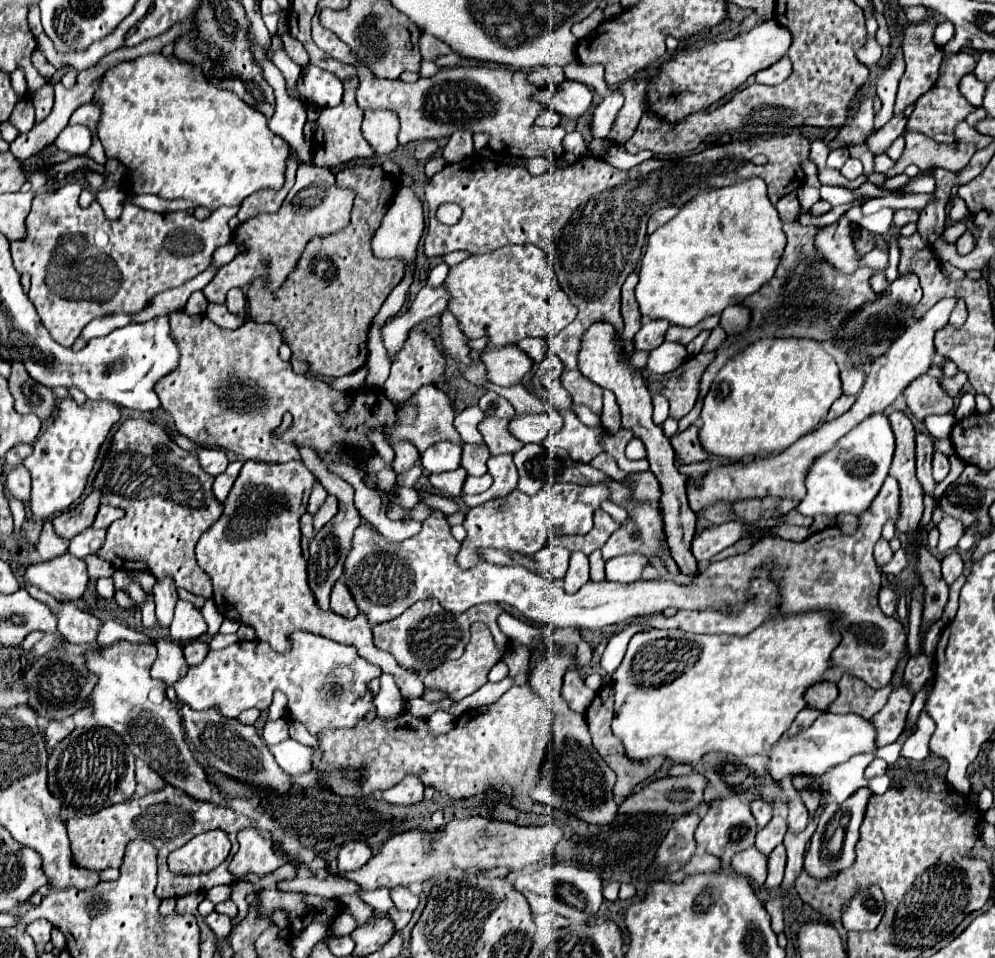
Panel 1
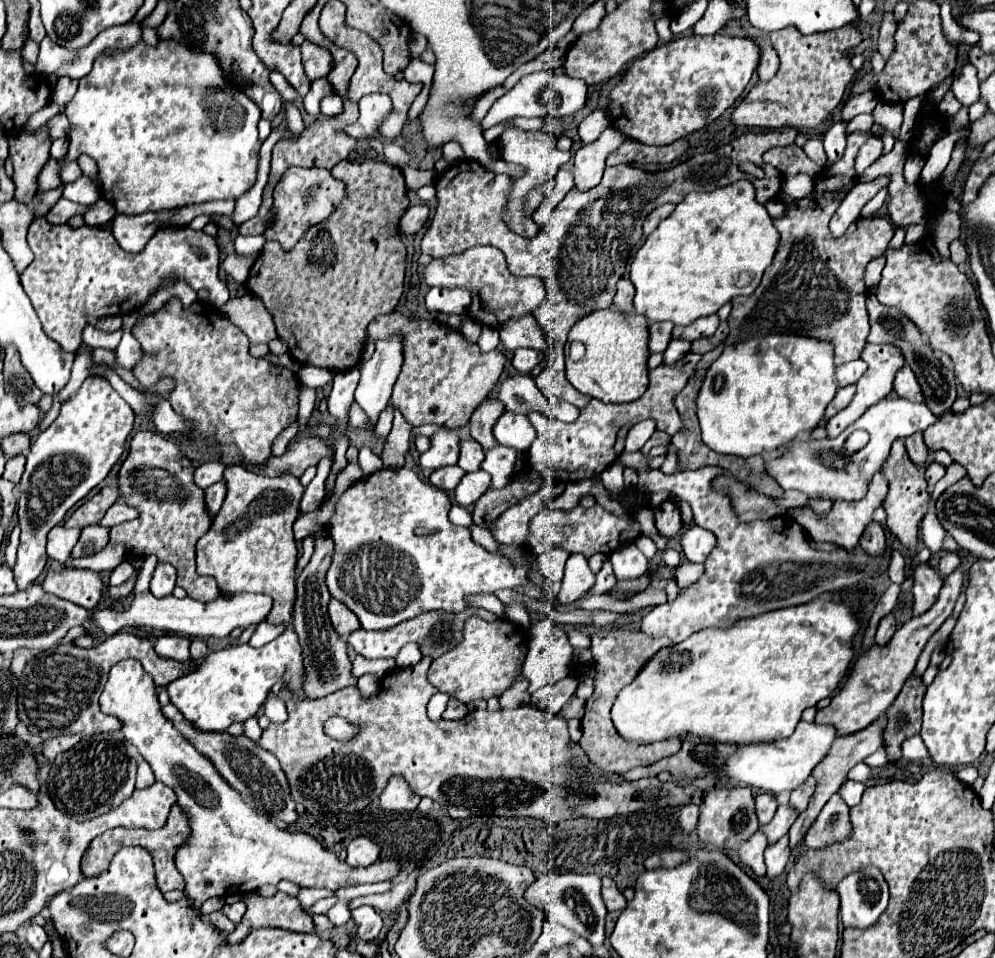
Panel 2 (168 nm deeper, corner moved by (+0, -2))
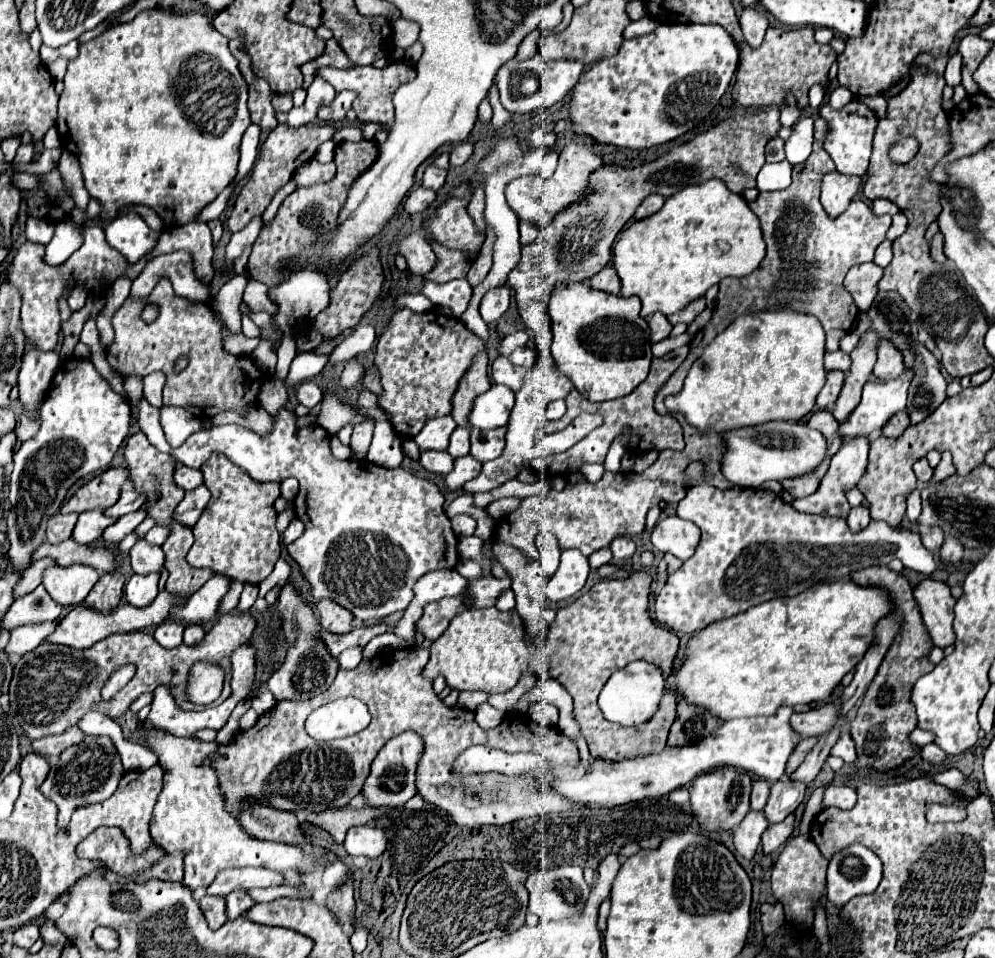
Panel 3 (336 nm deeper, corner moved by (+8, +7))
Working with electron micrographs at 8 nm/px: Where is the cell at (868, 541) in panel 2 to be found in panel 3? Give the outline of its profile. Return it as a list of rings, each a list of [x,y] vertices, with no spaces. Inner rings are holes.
[[[860,504],[860,506],[852,508],[850,514],[848,514],[848,518],[846,518],[846,522],[848,522],[848,526],[850,526],[852,532],[860,532],[862,528],[866,528],[868,522],[870,522],[868,504]]]

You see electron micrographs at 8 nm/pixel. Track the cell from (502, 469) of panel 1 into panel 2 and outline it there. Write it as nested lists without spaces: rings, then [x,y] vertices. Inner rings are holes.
[[[496,445],[494,449],[486,451],[482,469],[492,475],[492,489],[502,489],[510,483],[516,459],[518,459],[518,453],[512,447]]]

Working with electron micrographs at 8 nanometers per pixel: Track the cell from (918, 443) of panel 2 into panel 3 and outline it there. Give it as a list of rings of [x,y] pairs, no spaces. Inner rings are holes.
[[[896,412],[896,414],[884,424],[882,434],[884,434],[886,438],[896,438],[896,436],[900,436],[906,428],[908,428],[908,416],[906,416],[906,412]]]

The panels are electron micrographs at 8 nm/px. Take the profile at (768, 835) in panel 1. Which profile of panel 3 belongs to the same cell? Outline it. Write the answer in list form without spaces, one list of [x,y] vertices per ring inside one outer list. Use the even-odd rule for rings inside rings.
[[[778,780],[776,784],[772,784],[770,798],[764,806],[768,822],[782,822],[788,814],[792,814],[804,800],[804,792],[806,784],[800,780]]]

